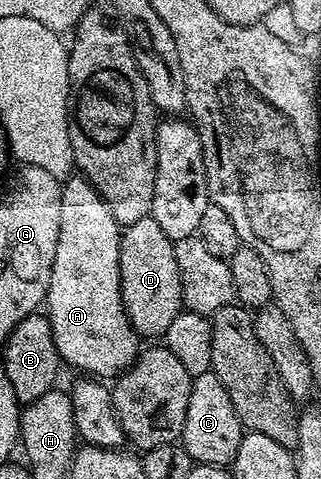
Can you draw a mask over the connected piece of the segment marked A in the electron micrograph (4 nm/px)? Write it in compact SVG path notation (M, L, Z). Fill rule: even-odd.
M76 173L63 180L62 209L58 220L58 245L54 253L54 265L50 273L46 314L52 332L54 345L61 360L74 370L100 381L112 381L121 375L136 360L142 350L142 339L132 327L128 314L124 310L122 289L120 288L120 236L122 228L116 222L110 205L90 185L83 175Z

